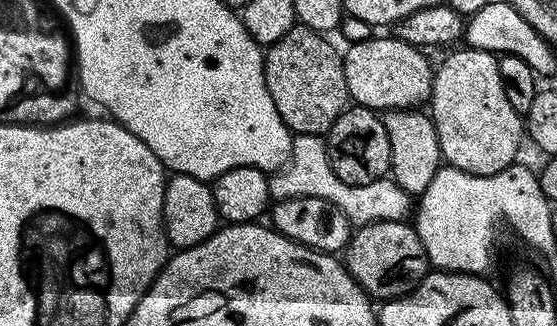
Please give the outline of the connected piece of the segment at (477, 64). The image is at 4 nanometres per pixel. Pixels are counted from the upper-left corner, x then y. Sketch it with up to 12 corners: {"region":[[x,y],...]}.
{"region":[[466,46],[431,78],[443,160],[474,176],[525,140],[499,56]]}

